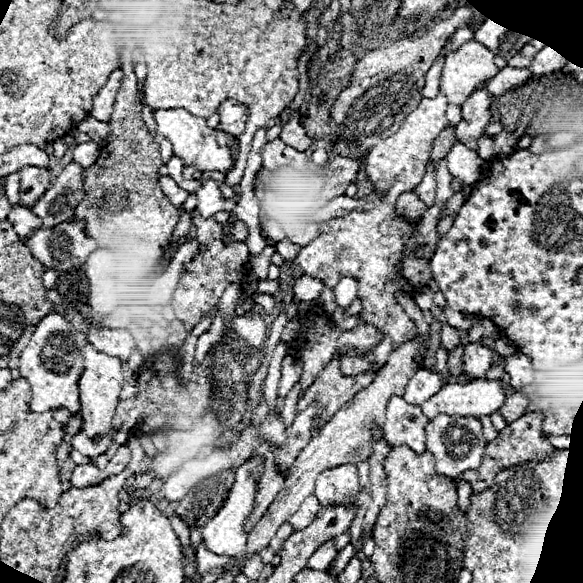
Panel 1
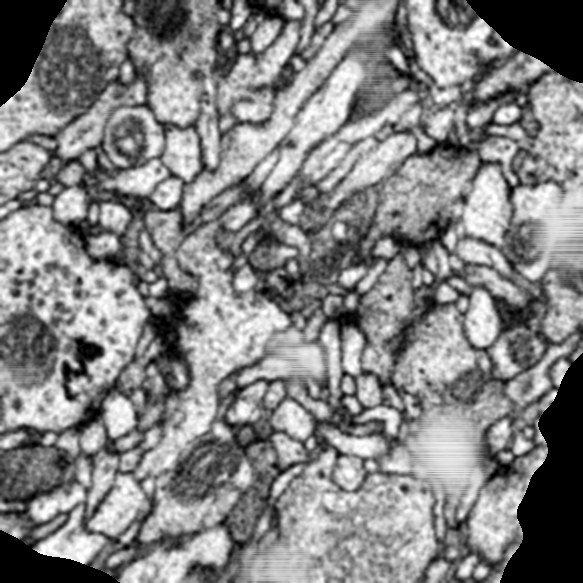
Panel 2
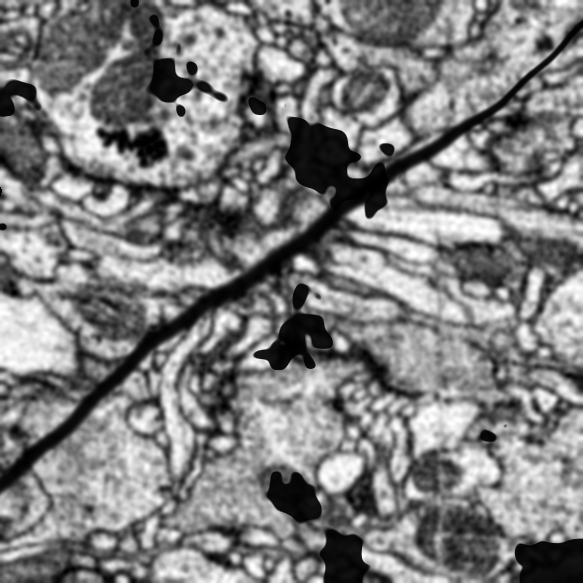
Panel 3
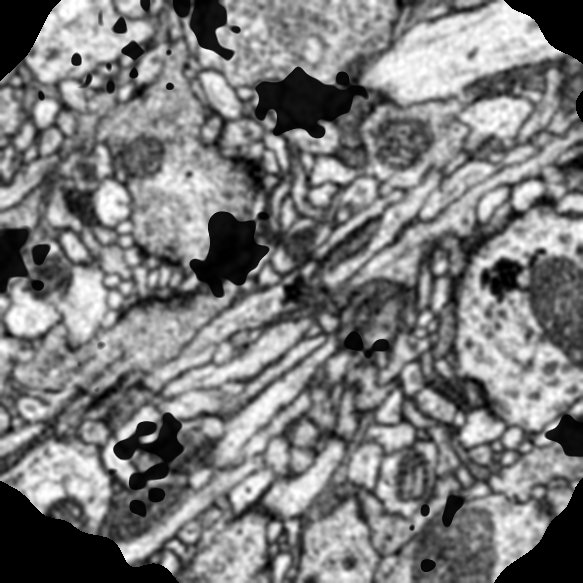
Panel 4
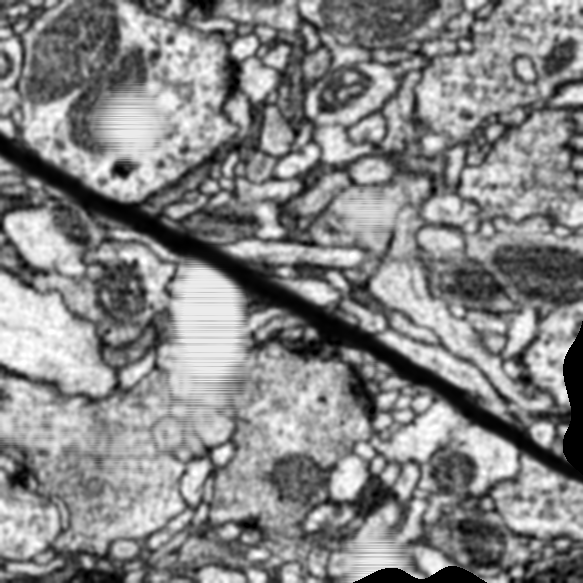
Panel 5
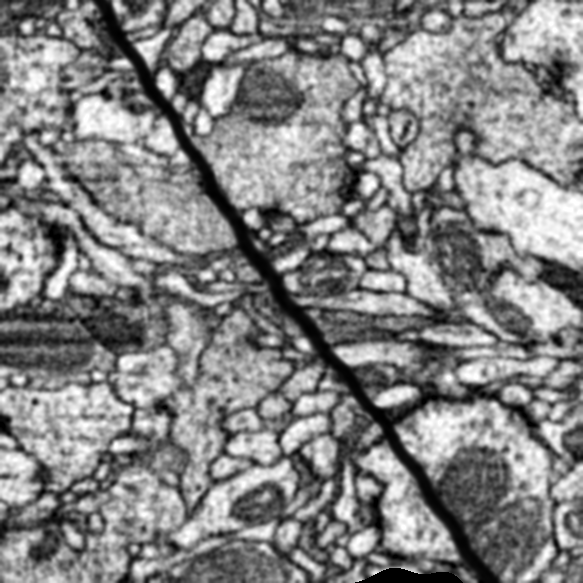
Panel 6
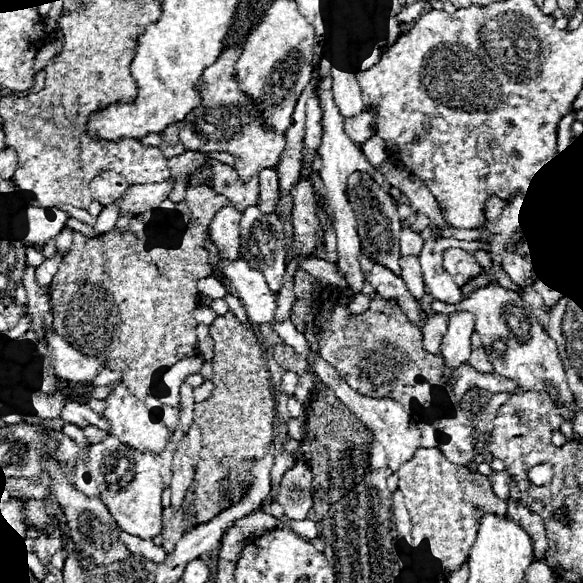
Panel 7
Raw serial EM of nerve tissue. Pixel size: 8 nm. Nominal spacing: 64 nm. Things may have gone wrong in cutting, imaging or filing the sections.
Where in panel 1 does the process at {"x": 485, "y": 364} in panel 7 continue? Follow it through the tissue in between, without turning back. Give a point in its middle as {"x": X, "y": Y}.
{"x": 404, "y": 424}

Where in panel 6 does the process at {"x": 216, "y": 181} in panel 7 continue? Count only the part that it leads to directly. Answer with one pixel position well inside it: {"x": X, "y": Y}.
{"x": 375, "y": 260}

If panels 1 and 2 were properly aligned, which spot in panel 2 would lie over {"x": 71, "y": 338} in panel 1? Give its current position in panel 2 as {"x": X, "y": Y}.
{"x": 513, "y": 251}

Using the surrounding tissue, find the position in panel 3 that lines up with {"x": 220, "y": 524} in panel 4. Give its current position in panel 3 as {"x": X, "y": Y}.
{"x": 505, "y": 183}

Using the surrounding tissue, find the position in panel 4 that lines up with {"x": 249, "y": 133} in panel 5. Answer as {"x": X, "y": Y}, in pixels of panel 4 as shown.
{"x": 446, "y": 385}

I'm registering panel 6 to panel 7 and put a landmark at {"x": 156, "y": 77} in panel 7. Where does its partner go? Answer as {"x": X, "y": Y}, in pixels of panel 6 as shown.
{"x": 506, "y": 179}

